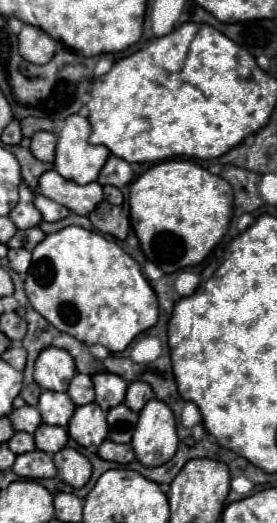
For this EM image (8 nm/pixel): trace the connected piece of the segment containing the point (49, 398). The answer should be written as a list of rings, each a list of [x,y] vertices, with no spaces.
[[[43,391],[37,407],[43,417],[43,423],[59,425],[59,427],[67,427],[71,415],[75,411],[75,403],[71,403],[69,395],[57,393],[57,391]]]

